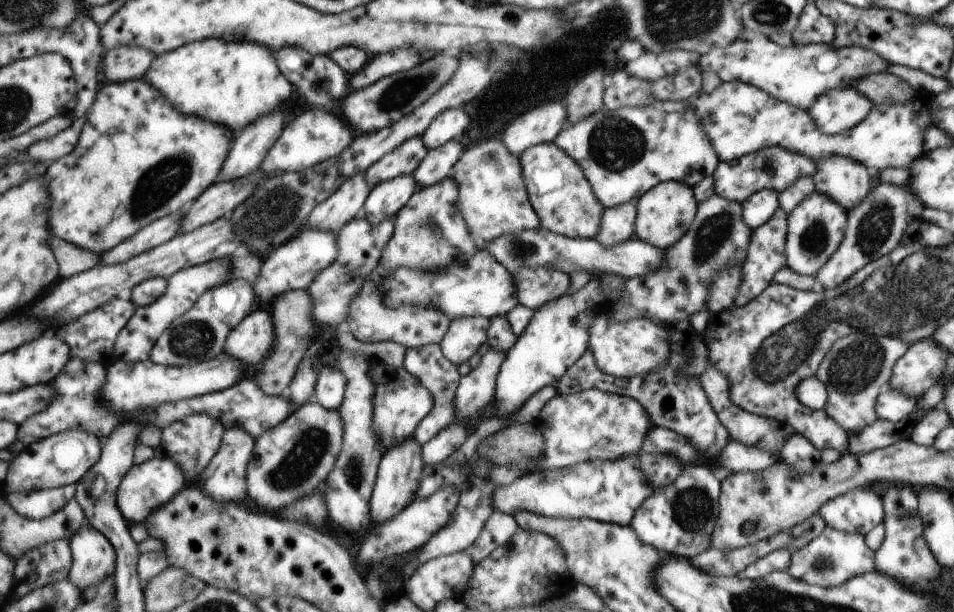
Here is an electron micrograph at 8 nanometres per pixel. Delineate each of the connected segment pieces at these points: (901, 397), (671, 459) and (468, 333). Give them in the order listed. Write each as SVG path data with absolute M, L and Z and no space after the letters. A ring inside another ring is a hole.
M888 384L881 389L874 404L877 419L896 423L905 419L914 410L917 397L910 397L893 390Z
M641 453L638 456L638 467L646 474L653 492L673 483L684 468L680 460L669 453Z
M482 316L454 318L438 345L455 366L466 362L486 340L490 319Z

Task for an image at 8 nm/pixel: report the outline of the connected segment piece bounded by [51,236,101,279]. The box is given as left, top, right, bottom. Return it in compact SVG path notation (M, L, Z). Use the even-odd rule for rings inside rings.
M55 236L51 237L51 246L55 248L55 256L59 256L57 259L60 264L61 279L71 278L100 264L101 255L81 250Z

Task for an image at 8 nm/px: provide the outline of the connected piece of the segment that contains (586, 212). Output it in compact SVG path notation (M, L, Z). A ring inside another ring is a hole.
M541 143L518 156L529 201L537 212L539 227L567 238L593 239L604 207L595 198L582 168L558 146Z

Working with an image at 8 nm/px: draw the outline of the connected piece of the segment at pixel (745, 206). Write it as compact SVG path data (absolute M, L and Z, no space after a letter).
M763 189L754 192L742 205L742 220L753 232L758 226L765 224L778 207L778 192L771 189Z

